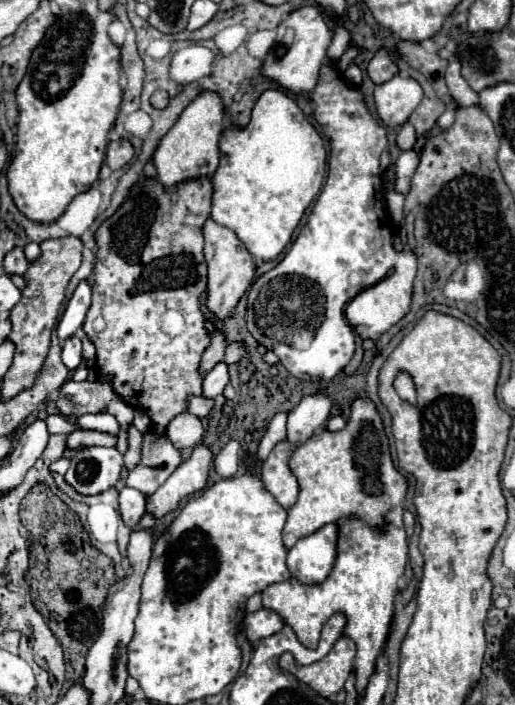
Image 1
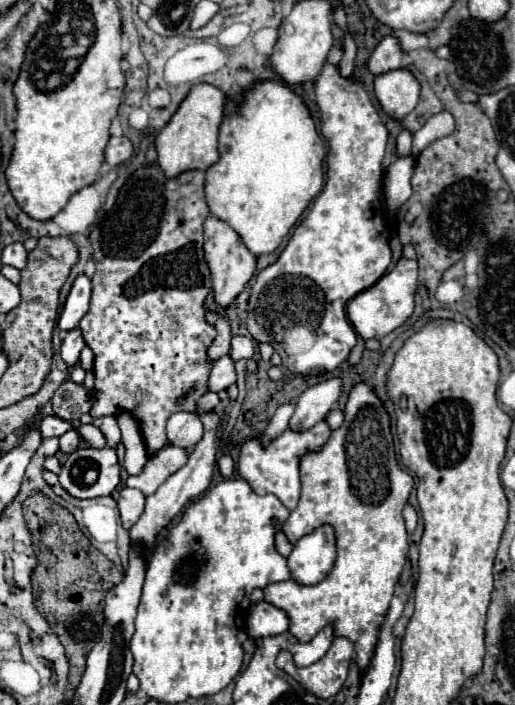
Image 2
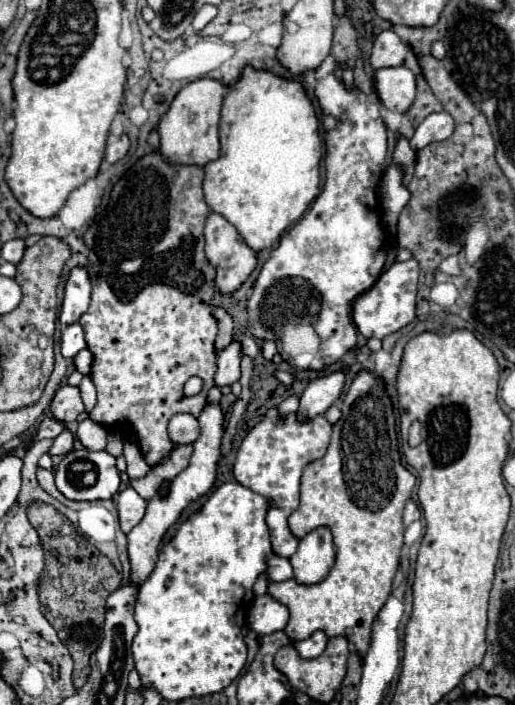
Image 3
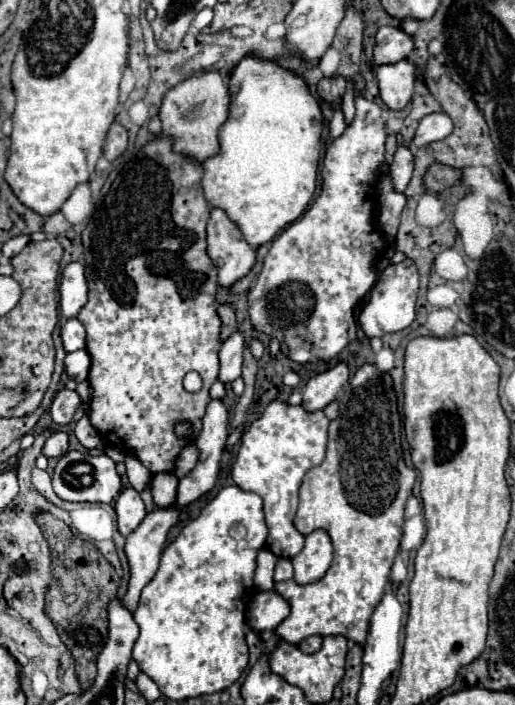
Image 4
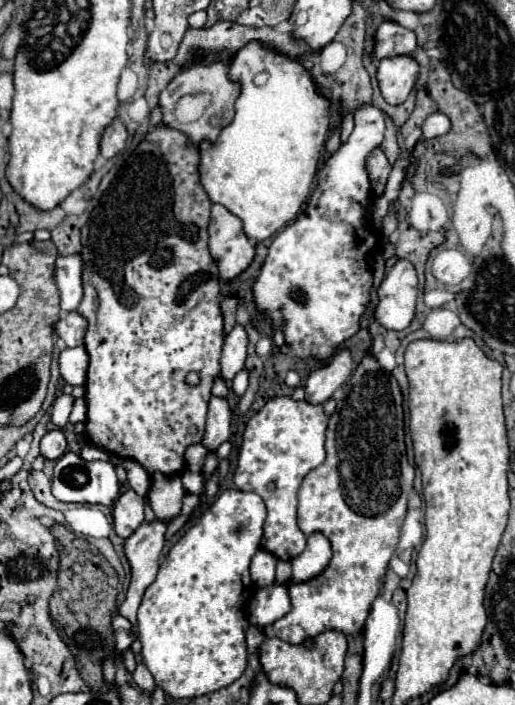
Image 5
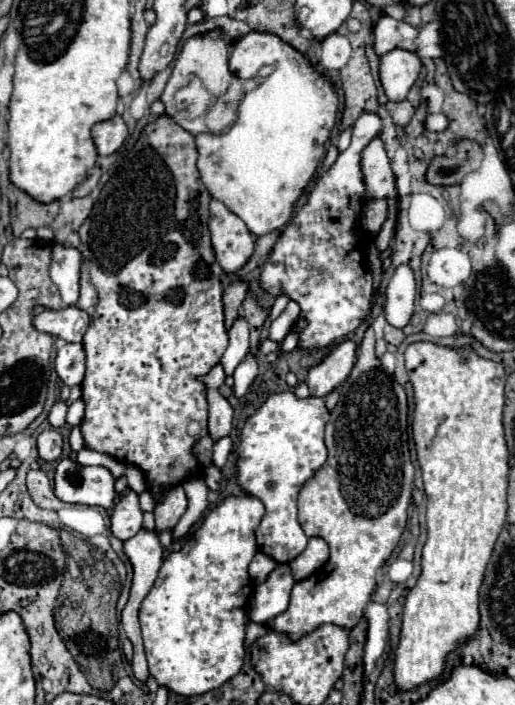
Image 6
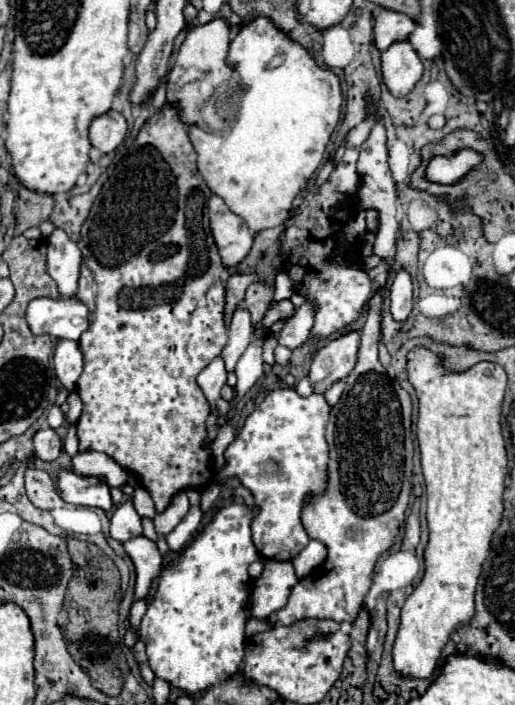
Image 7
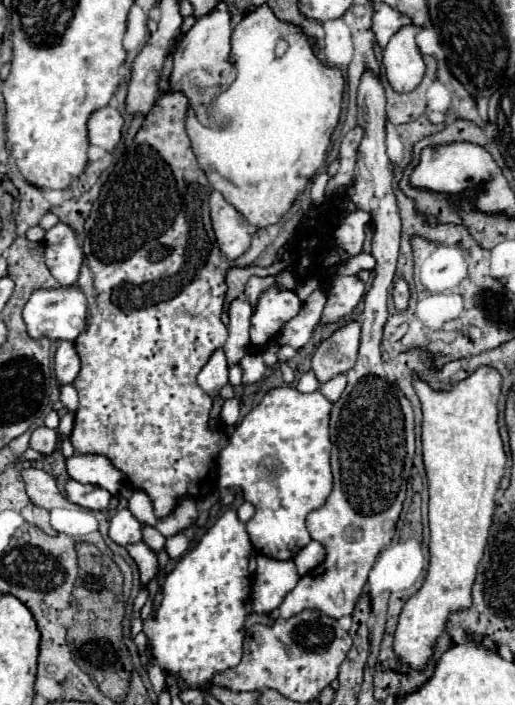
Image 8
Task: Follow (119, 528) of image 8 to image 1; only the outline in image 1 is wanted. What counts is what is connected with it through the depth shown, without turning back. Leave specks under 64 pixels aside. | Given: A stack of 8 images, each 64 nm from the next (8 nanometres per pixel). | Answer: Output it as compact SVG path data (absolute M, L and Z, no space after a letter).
M124 486L120 490L120 514L124 524L128 528L134 528L138 520L144 516L144 512L146 512L146 496L136 488Z

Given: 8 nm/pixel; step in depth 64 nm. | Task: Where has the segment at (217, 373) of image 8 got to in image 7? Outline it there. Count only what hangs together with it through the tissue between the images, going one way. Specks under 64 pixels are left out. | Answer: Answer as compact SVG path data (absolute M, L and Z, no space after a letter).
M222 356L214 358L200 374L198 374L198 386L204 390L210 408L220 416L220 424L226 424L226 412L228 412L228 402L224 402L220 398L220 388L226 384L226 368L224 368L224 360Z

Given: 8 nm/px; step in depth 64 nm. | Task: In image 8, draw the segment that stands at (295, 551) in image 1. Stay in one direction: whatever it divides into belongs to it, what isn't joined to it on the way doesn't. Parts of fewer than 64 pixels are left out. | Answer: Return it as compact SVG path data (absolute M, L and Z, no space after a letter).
M312 540L306 548L302 548L302 550L296 554L294 564L296 564L296 568L298 568L298 574L304 576L304 574L310 572L312 568L316 568L322 560L324 560L324 546Z

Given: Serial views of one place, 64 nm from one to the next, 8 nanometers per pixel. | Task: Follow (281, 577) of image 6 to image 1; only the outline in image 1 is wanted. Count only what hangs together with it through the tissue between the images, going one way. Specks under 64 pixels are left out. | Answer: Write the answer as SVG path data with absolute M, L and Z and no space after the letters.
M260 608L256 612L250 612L246 616L244 624L246 624L246 638L250 642L274 636L284 628L284 620L276 612L270 612L268 608Z

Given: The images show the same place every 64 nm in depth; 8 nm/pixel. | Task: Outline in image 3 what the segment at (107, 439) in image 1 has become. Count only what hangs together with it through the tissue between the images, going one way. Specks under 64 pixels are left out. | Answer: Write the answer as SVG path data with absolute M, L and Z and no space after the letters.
M64 430L62 434L58 434L54 440L52 440L52 446L50 446L50 456L64 456L72 450L72 432L70 430Z

